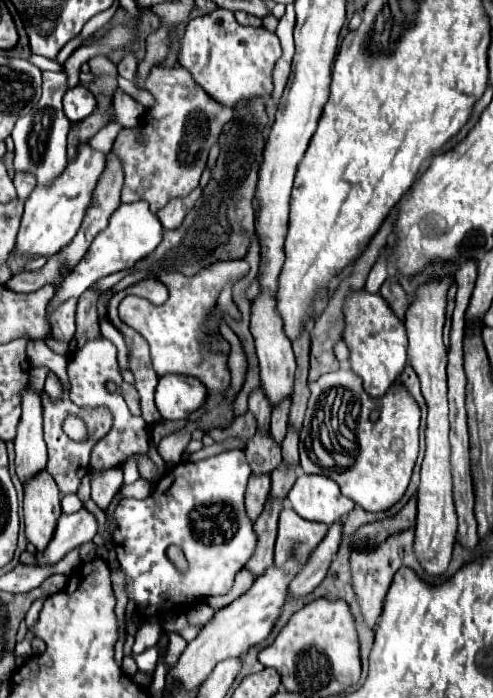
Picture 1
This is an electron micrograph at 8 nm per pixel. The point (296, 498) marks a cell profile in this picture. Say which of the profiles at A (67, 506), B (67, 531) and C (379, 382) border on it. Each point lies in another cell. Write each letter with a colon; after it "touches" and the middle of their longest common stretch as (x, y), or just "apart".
A: apart
B: apart
C: apart

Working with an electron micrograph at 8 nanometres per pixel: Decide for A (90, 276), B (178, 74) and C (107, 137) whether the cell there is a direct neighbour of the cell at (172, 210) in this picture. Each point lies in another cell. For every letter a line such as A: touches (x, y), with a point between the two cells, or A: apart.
A: touches (160, 222)
B: touches (176, 197)
C: apart

